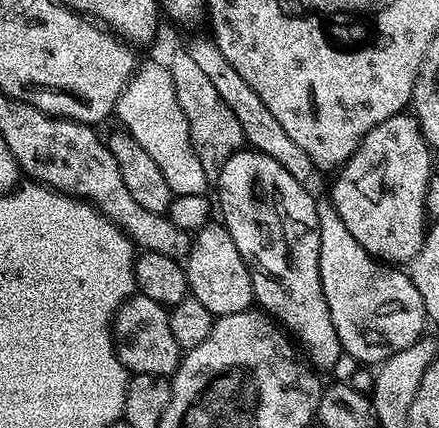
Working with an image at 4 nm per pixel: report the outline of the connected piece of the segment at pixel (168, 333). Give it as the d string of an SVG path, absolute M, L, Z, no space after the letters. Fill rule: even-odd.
M139 293L131 295L116 311L112 321L115 335L116 356L122 361L124 368L132 375L162 375L171 377L176 374L182 358L182 349L178 341L174 341L174 333L170 330L169 308L158 301L150 301L150 297Z

